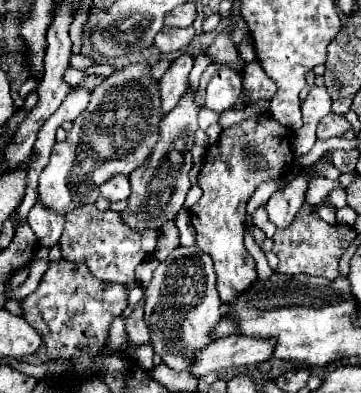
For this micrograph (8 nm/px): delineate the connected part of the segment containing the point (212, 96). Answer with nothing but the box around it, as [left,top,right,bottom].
[206,68,242,112]

